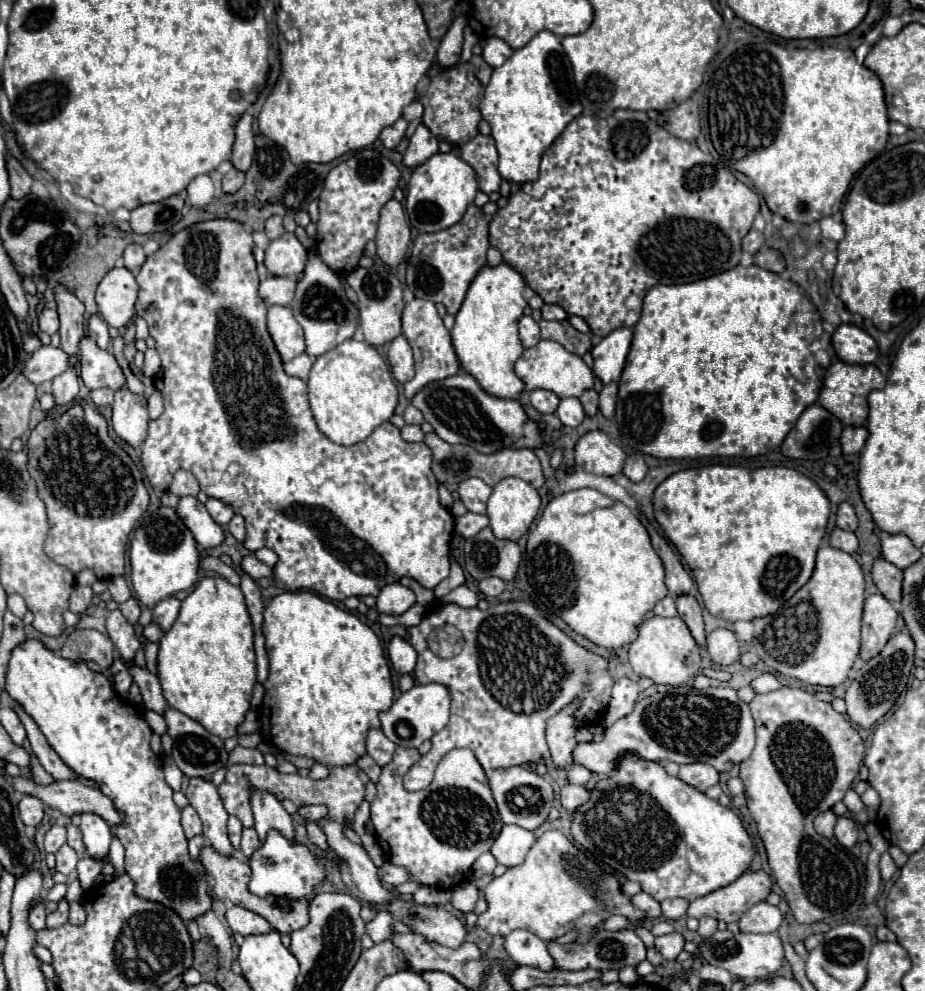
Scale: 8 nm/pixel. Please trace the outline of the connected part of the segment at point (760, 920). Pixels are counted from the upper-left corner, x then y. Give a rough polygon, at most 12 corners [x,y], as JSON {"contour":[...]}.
{"contour":[[754,904],[740,918],[740,932],[776,932],[778,906]]}

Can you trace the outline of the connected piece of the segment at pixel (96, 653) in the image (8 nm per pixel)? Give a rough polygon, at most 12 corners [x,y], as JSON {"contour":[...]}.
{"contour":[[74,630],[62,658],[94,672],[110,668],[112,640],[96,630]]}

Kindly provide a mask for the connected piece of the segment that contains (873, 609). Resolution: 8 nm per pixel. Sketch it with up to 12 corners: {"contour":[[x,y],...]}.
{"contour":[[884,596],[866,598],[860,658],[872,660],[894,632],[898,612]]}

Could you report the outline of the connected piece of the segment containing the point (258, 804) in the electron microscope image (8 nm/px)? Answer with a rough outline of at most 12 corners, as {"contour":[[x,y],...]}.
{"contour":[[252,788],[254,828],[294,838],[292,818],[268,790]]}

